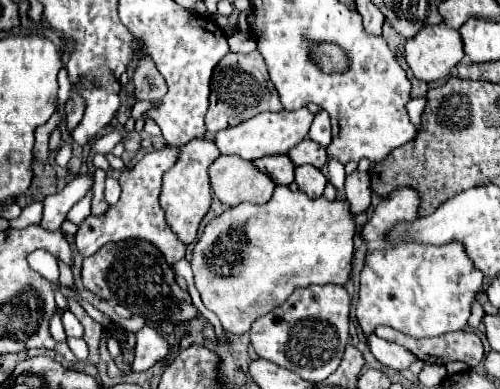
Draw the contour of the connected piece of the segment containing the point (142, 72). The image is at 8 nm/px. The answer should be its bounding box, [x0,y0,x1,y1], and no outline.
[133,57,167,101]

